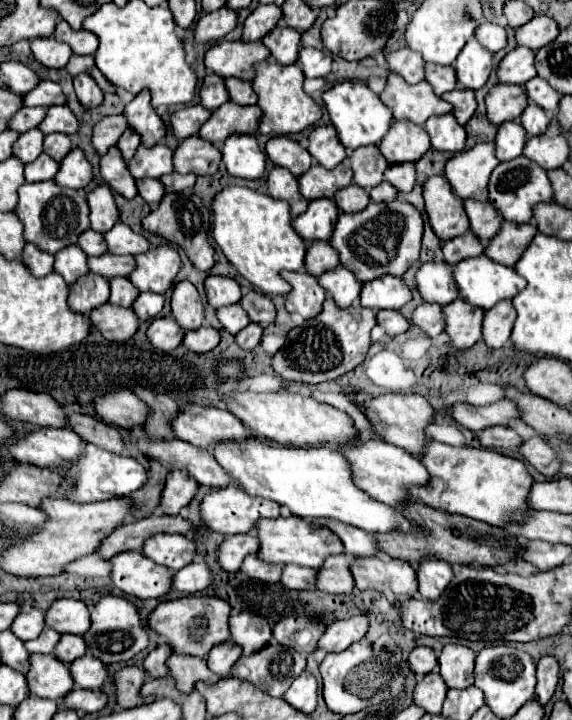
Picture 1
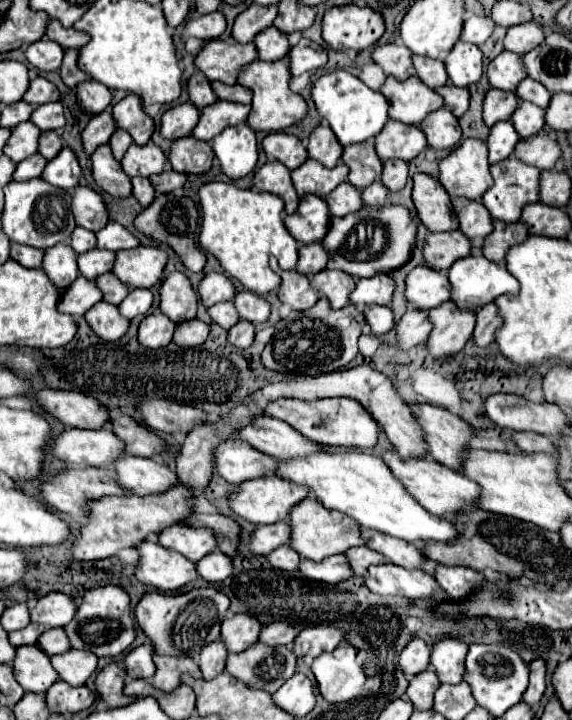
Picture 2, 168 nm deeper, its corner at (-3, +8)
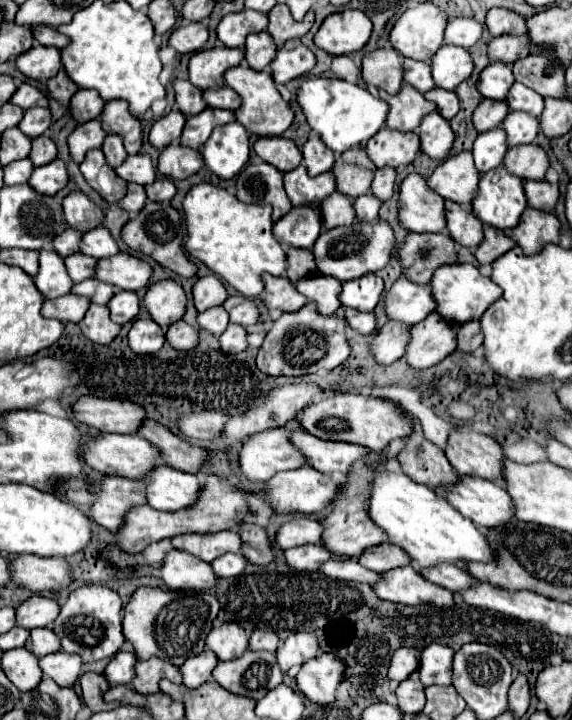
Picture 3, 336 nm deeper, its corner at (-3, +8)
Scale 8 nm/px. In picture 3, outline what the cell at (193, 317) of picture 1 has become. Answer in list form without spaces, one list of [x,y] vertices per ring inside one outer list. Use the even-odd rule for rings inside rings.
[[[167,278],[167,280],[153,284],[147,290],[143,304],[149,310],[151,318],[157,320],[157,324],[161,324],[161,328],[167,328],[169,324],[179,322],[185,316],[187,296],[179,282]]]

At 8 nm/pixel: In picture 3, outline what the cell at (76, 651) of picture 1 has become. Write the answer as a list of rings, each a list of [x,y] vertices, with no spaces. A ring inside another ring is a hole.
[[[35,628],[31,630],[31,636],[25,644],[35,656],[47,656],[55,650],[61,650],[61,644],[59,644],[59,638],[55,636],[55,632],[51,628]]]

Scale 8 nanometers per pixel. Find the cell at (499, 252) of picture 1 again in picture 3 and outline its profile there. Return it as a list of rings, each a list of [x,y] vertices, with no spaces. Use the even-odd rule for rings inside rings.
[[[485,226],[485,238],[479,244],[479,248],[475,250],[475,258],[479,260],[479,264],[493,264],[499,256],[503,256],[505,252],[509,252],[515,246],[517,246],[515,240],[511,240],[503,230]]]

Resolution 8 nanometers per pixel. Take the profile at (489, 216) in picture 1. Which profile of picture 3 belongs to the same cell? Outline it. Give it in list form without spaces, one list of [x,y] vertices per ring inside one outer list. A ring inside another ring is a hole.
[[[445,200],[445,218],[447,218],[447,232],[455,242],[467,248],[477,248],[481,244],[483,224],[469,208]]]

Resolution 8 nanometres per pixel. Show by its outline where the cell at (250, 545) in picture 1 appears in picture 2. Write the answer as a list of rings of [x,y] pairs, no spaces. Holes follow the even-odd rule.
[[[287,522],[257,526],[257,530],[251,536],[251,550],[255,554],[273,552],[275,548],[287,544],[289,536],[291,536],[291,526]]]

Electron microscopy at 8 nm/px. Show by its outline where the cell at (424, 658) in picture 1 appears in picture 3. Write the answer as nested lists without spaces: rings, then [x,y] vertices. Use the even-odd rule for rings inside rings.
[[[399,648],[389,664],[389,680],[403,682],[409,678],[419,666],[419,656],[421,652],[417,648]]]

